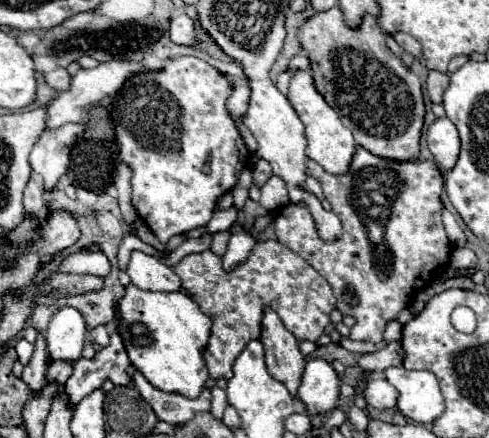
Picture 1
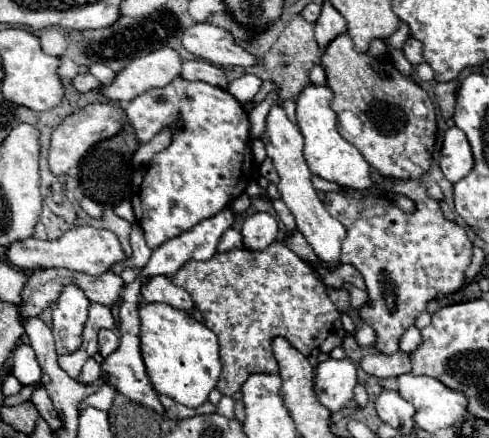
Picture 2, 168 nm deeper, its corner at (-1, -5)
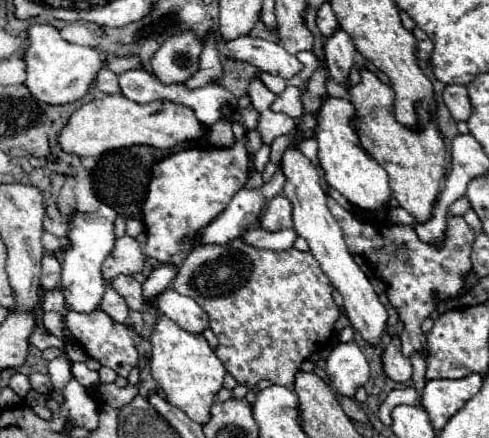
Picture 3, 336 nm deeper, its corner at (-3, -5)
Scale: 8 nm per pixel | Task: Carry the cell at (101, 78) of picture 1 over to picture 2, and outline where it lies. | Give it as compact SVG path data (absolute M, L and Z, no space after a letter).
M155 49L153 53L131 61L127 69L117 73L113 85L103 87L103 93L111 101L131 101L147 89L171 83L175 77L179 77L181 65L183 59L175 49Z

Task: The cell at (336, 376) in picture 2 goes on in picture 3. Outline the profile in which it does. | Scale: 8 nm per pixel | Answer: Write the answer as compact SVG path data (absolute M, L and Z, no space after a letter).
M337 343L327 357L327 377L337 395L353 397L369 379L369 365L361 349L351 343Z

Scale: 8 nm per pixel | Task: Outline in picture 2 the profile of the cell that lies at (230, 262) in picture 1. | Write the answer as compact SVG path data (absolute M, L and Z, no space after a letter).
M255 213L243 225L243 241L247 249L261 251L279 237L277 219L269 213Z

